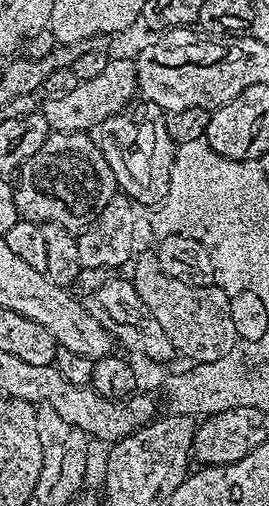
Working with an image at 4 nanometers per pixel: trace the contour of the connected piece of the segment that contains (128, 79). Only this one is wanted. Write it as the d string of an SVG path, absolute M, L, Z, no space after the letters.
M113 56L109 60L106 71L98 75L98 79L81 81L74 91L66 94L49 96L42 106L42 112L49 130L58 133L83 133L92 131L95 125L100 125L117 113L123 113L129 105L133 104L137 96L136 88L136 62L124 57Z

